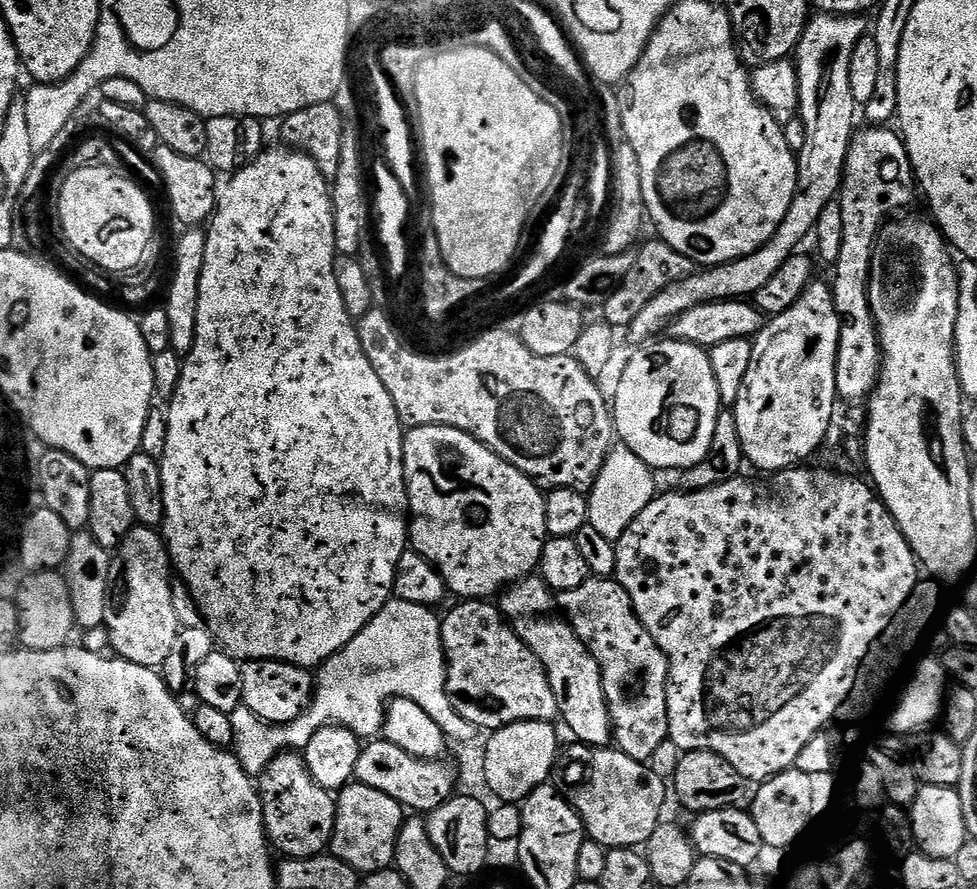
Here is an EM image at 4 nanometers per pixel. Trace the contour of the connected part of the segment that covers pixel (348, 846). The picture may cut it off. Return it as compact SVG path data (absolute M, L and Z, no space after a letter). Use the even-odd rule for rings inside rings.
M350 782L336 796L336 829L331 851L358 870L389 867L396 858L396 843L406 819L404 805L390 794L359 782Z

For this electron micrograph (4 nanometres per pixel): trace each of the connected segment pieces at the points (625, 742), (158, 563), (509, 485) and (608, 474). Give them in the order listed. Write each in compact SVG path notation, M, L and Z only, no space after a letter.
M590 578L586 582L582 582L582 586L578 586L569 592L559 593L558 604L562 609L563 615L566 617L572 629L578 634L578 638L582 638L582 642L594 654L594 658L600 663L600 669L604 675L604 693L608 699L608 709L612 715L612 726L614 729L614 740L621 752L630 754L636 760L647 761L652 757L654 750L662 743L662 741L670 736L670 721L668 719L668 655L660 649L658 642L654 642L654 638L650 634L650 630L646 630L646 626L638 618L638 614L632 605L630 594L621 586L615 578Z
M136 526L132 531L120 541L120 547L115 549L114 559L112 561L112 572L108 576L108 601L106 602L106 614L104 615L103 627L108 628L108 640L112 643L111 651L115 653L121 660L129 660L138 666L146 666L147 668L159 669L166 662L170 650L174 647L174 642L178 638L182 627L180 616L176 613L176 600L172 597L172 576L170 571L170 557L168 555L168 545L161 533L152 526Z
M418 424L409 427L404 434L404 481L408 487L411 543L442 574L447 591L451 595L453 592L454 595L460 596L456 598L492 598L492 595L495 597L509 584L537 571L544 543L549 537L544 505L545 493L540 492L541 485L533 477L526 475L521 468L512 464L511 459L505 458L489 444L484 444L477 436L472 436L466 430L450 424Z
M627 446L613 447L587 493L588 523L595 526L604 537L614 542L619 540L629 522L638 518L638 514L642 514L642 510L646 510L646 506L652 501L652 475L653 469L639 452L633 452Z

